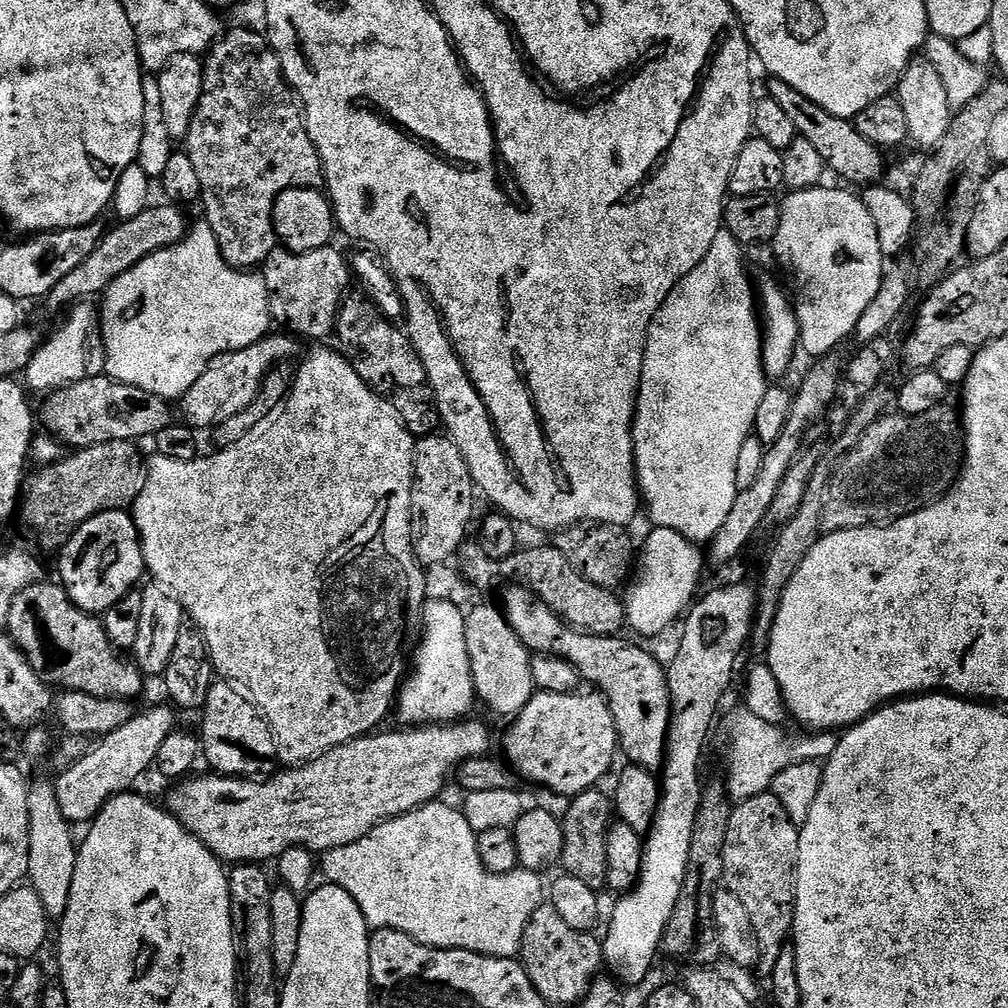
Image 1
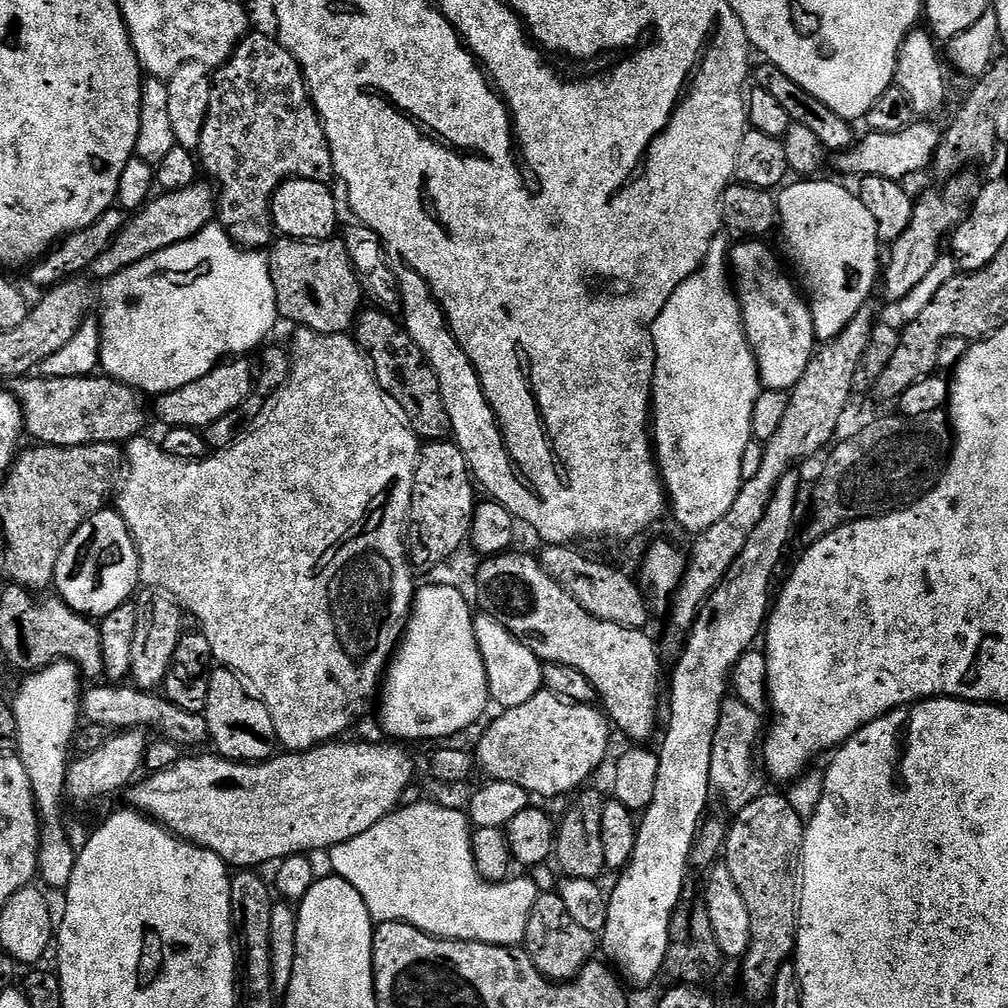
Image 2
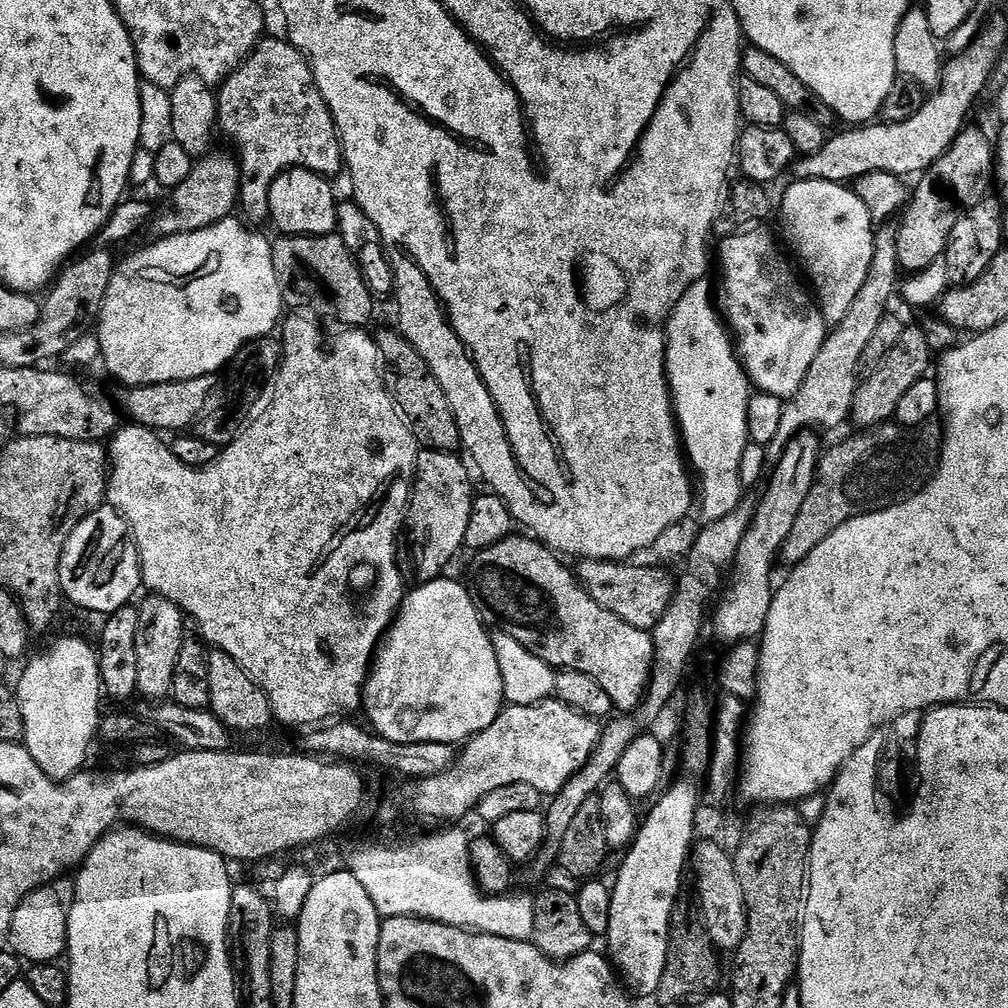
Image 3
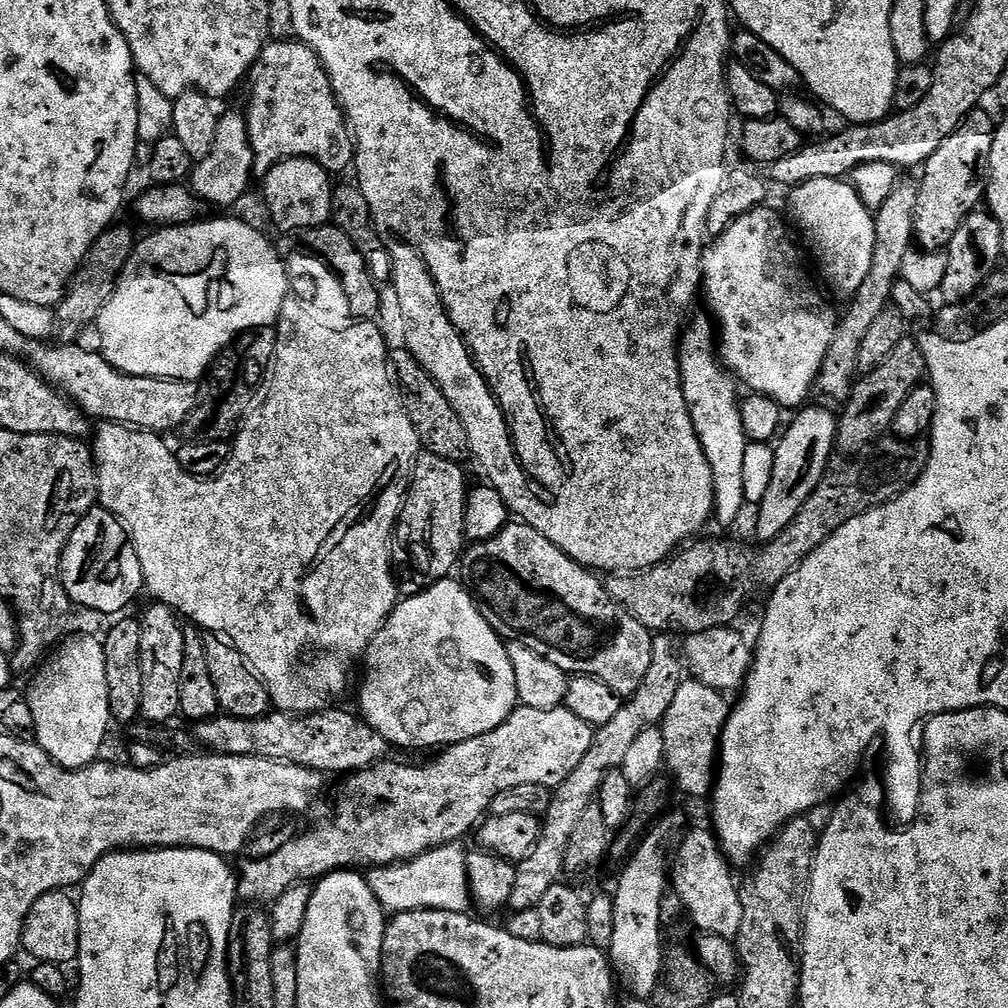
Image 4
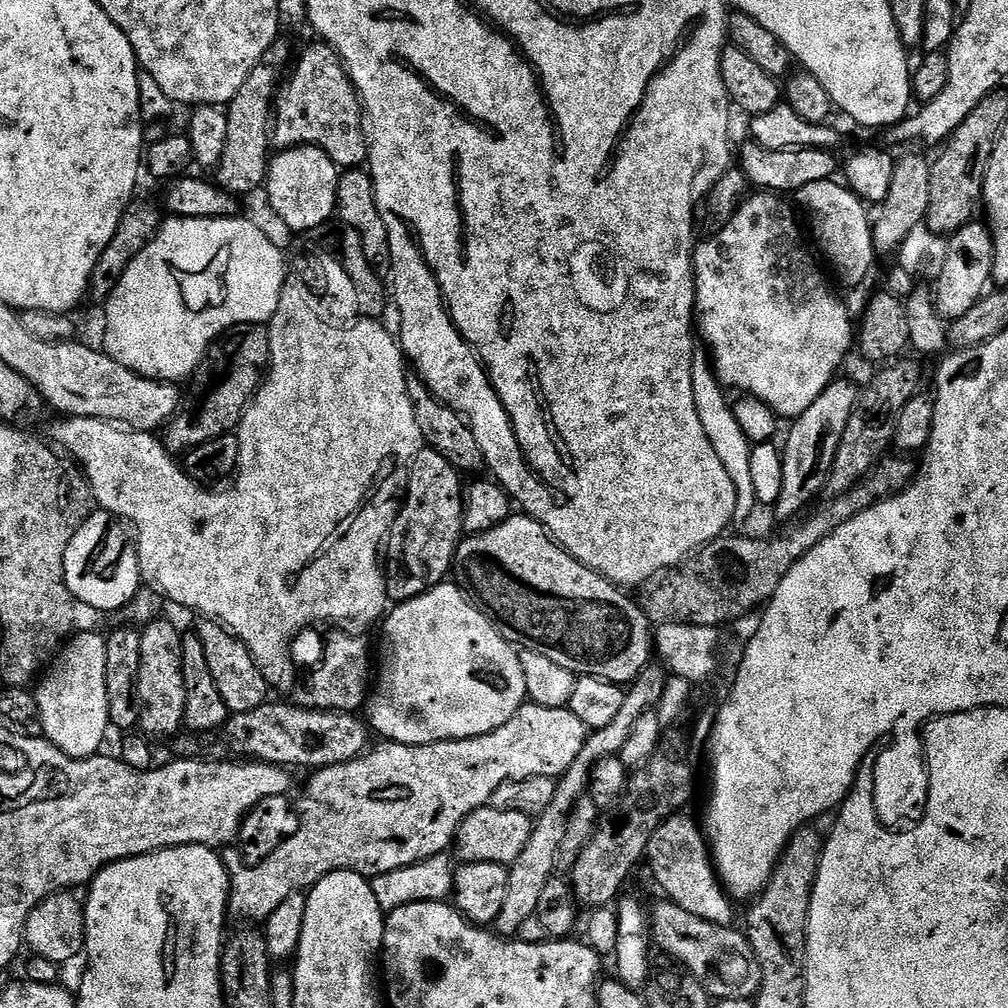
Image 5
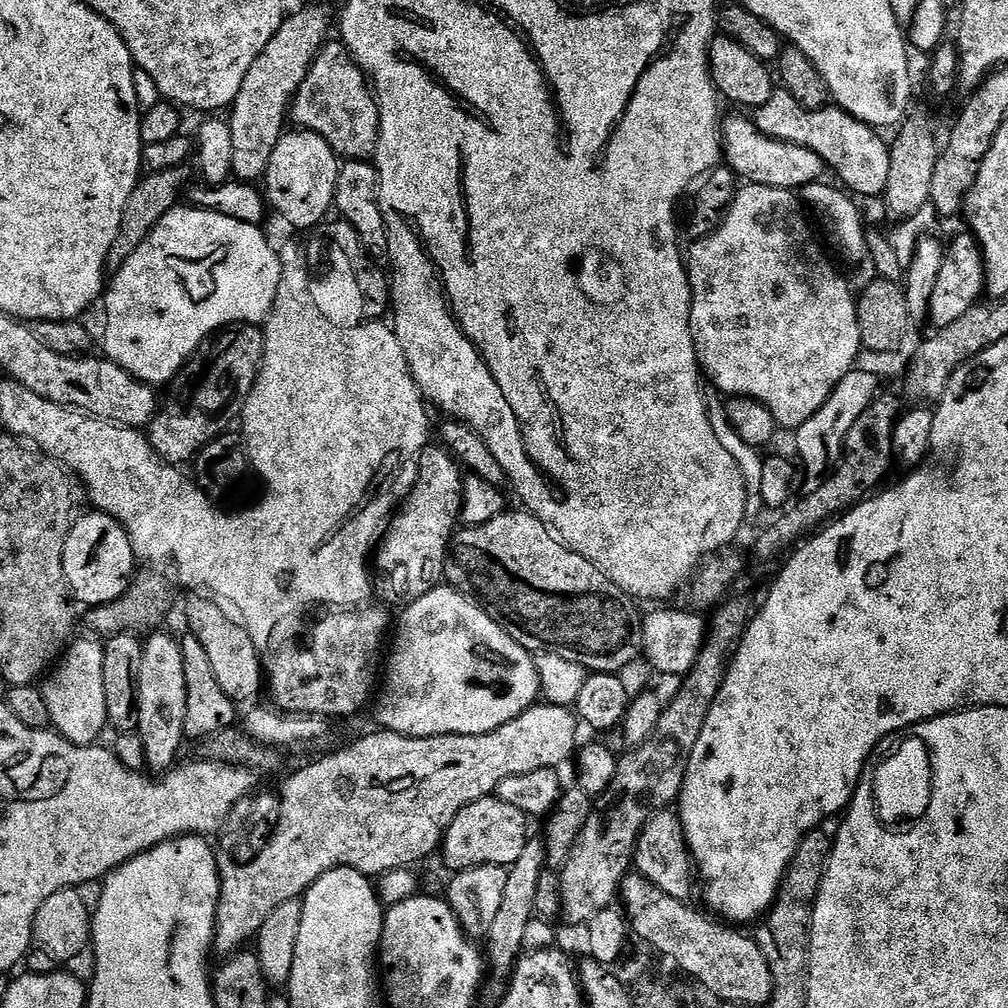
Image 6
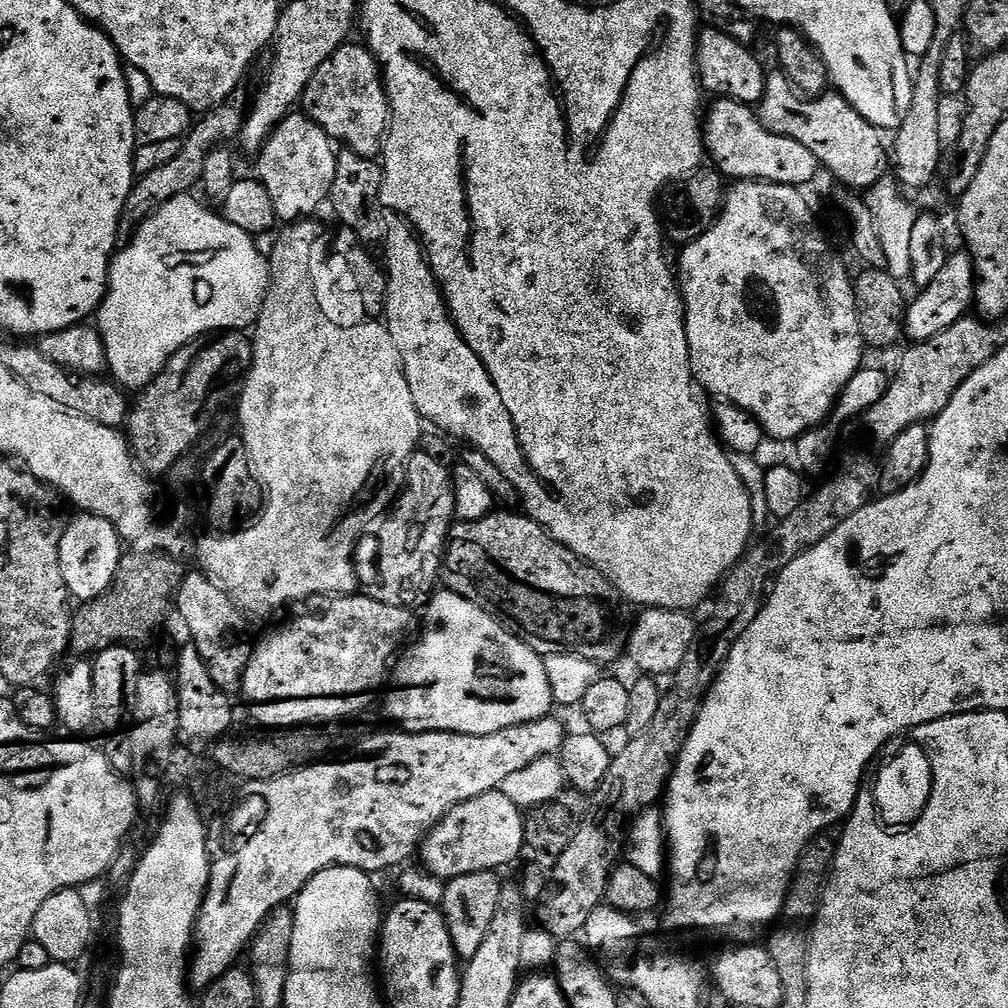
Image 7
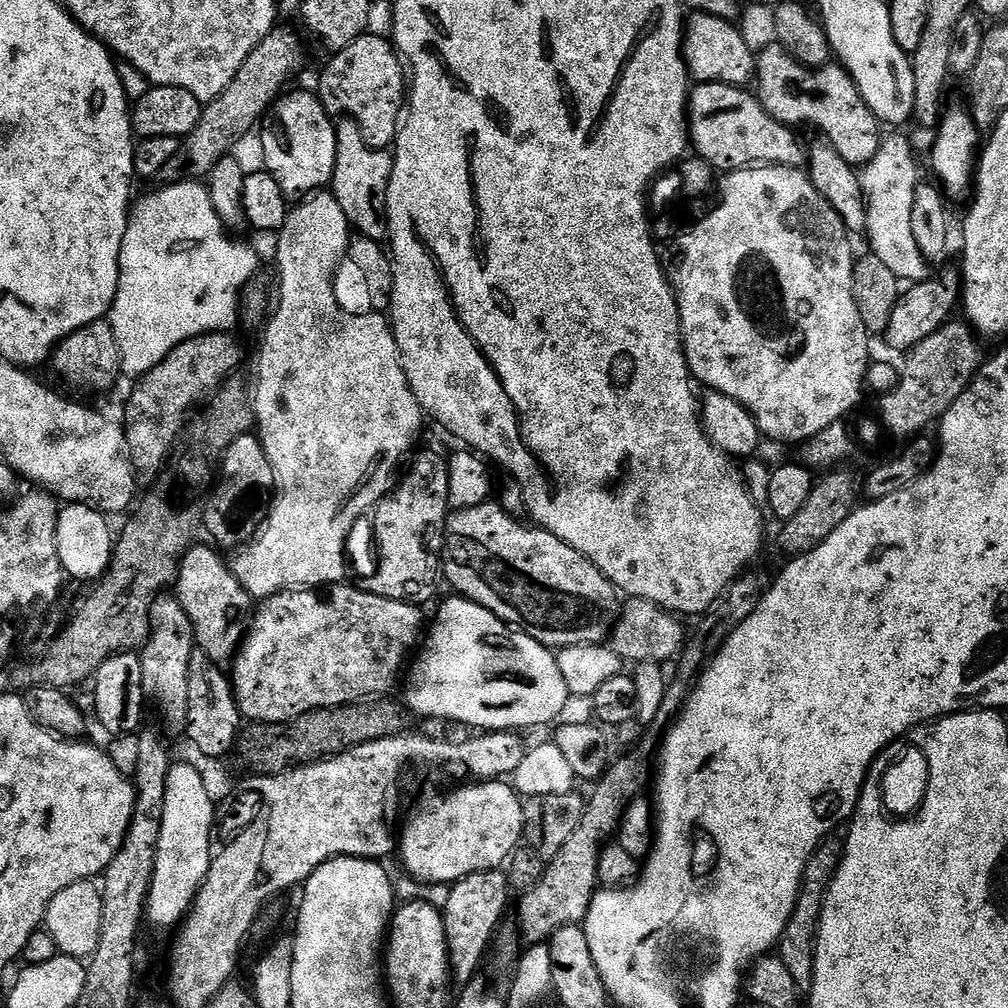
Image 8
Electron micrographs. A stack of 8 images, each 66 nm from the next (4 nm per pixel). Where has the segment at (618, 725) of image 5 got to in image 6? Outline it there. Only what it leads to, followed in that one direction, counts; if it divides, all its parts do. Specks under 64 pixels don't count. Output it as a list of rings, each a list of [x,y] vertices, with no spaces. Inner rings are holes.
[[[529,838],[522,855],[514,863],[507,865],[508,877],[502,903],[486,938],[486,968],[491,979],[493,976],[501,982],[507,981],[511,977],[512,969],[516,967],[516,961],[522,955],[522,937],[526,934],[526,926],[530,926],[530,922],[536,916],[534,898],[538,891],[538,878],[542,878],[547,863],[543,839]]]

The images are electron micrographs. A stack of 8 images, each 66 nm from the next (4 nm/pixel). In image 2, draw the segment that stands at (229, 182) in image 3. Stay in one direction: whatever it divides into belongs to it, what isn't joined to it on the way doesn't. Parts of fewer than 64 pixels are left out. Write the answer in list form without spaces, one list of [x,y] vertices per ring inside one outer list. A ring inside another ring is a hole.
[[[197,182],[186,186],[186,190],[161,191],[153,195],[143,208],[127,217],[124,229],[93,262],[91,275],[100,282],[109,280],[122,270],[150,258],[150,254],[158,254],[158,250],[166,250],[178,242],[194,238],[207,224],[217,219],[216,193],[217,189],[211,183]]]

